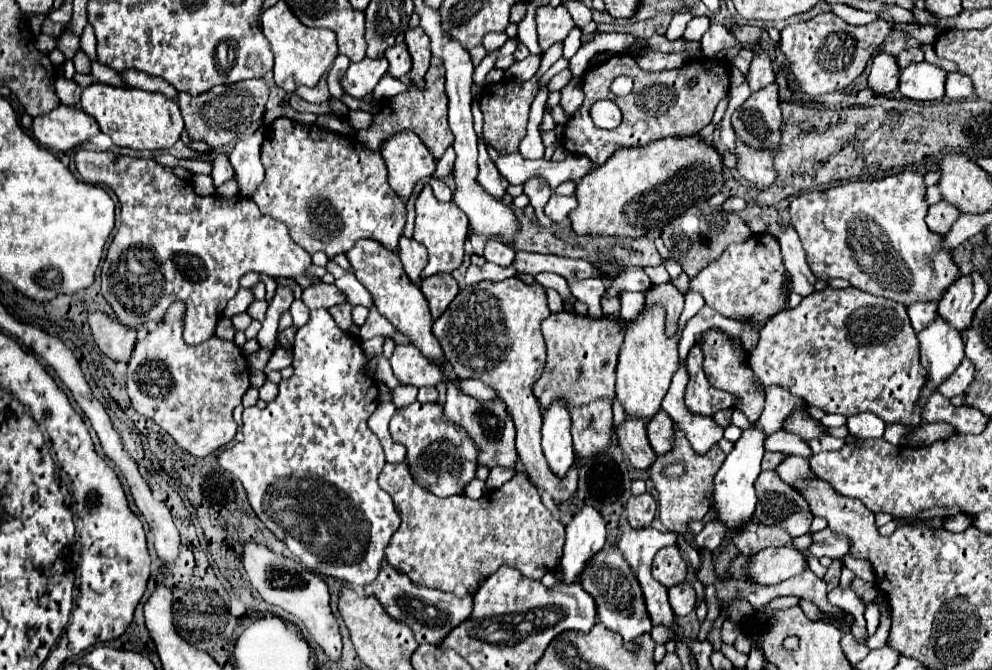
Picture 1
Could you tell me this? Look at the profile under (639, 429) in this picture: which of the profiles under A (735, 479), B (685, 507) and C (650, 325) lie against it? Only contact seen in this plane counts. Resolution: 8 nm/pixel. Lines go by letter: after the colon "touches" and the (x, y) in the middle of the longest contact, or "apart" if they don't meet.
A: apart
B: touches (652, 463)
C: touches (636, 419)

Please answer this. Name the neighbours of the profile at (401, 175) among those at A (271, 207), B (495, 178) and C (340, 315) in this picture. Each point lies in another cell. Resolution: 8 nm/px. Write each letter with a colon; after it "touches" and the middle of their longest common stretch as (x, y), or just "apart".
A: touches (388, 181)
B: apart
C: apart

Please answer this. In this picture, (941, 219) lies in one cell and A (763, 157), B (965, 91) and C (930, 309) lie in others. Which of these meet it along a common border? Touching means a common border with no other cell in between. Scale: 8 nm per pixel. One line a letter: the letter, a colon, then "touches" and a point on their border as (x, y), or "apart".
A: apart
B: apart
C: apart

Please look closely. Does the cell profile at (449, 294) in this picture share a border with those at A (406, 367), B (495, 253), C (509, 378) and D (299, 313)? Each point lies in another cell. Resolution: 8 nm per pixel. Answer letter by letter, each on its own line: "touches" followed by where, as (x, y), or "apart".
A: apart
B: apart
C: touches (448, 305)
D: apart

